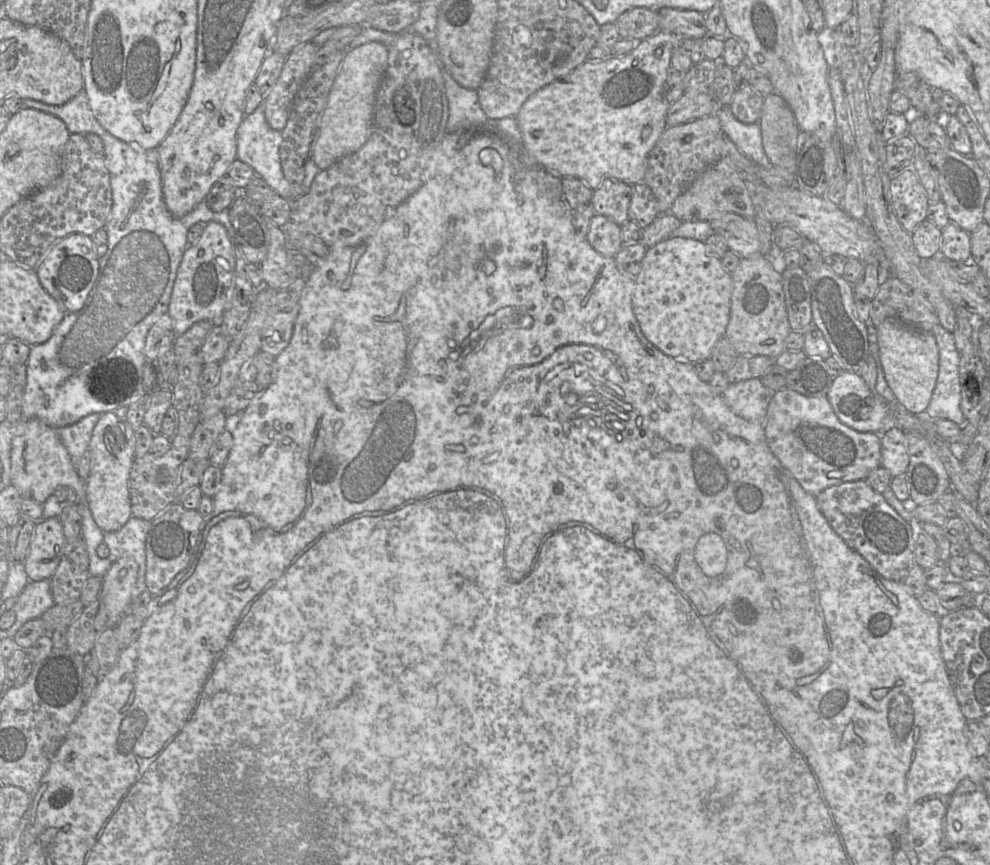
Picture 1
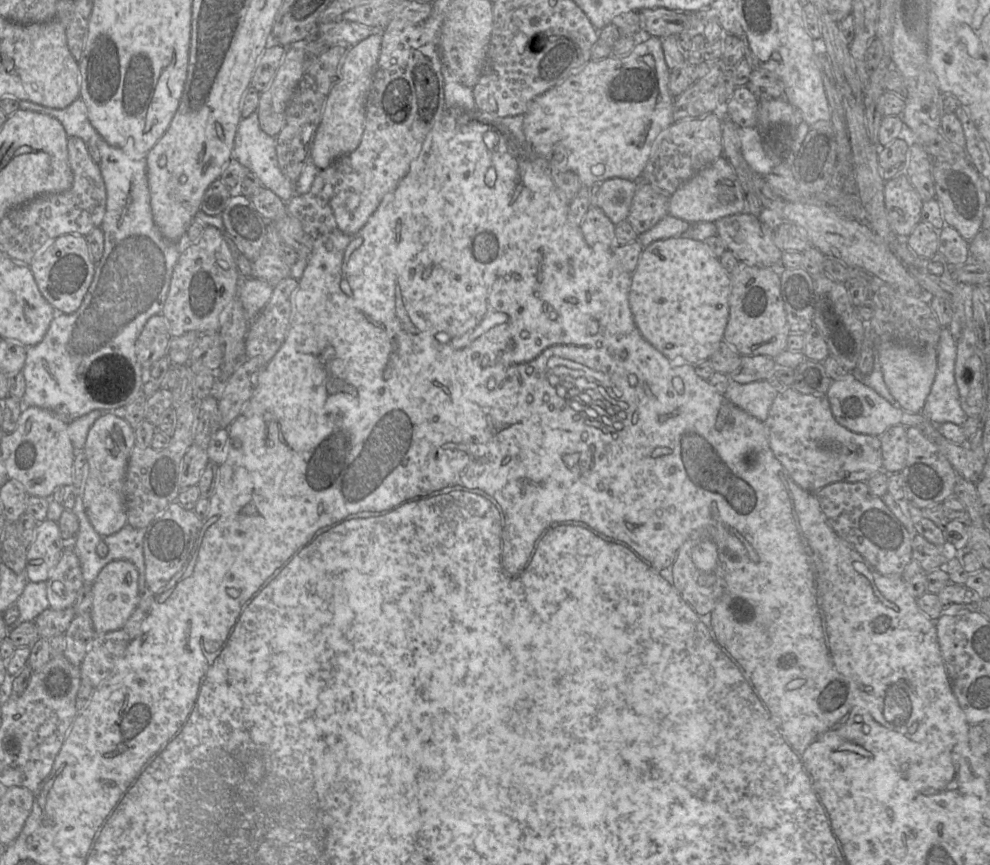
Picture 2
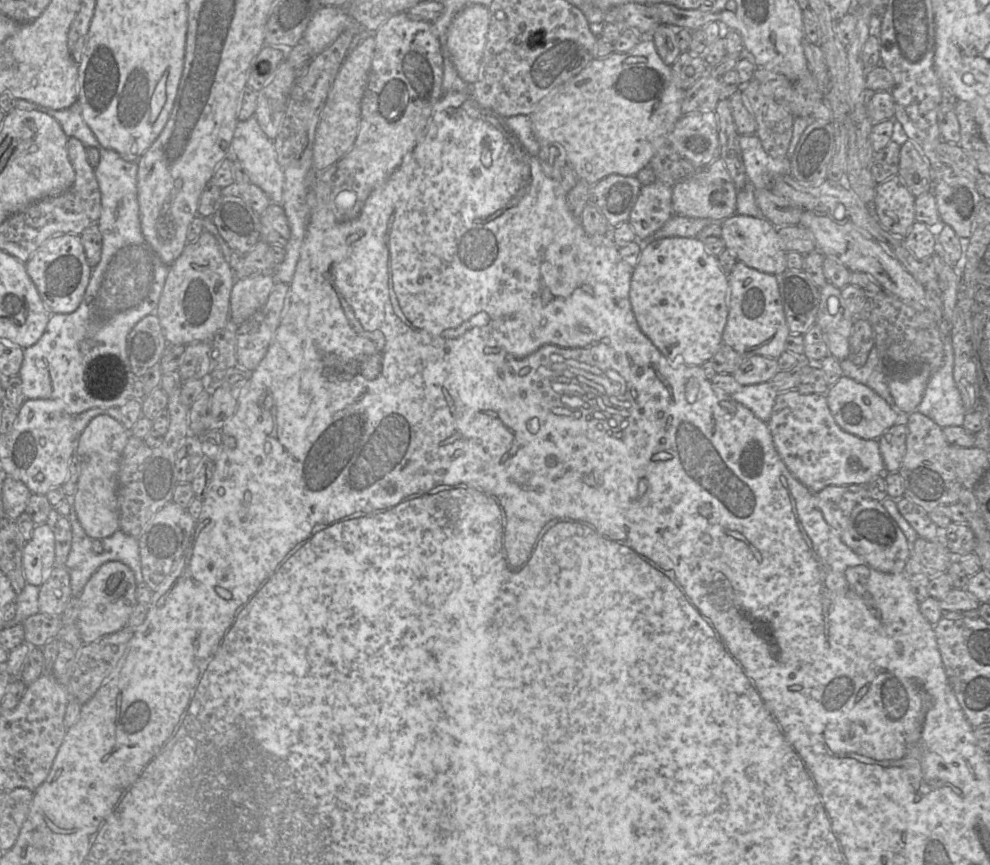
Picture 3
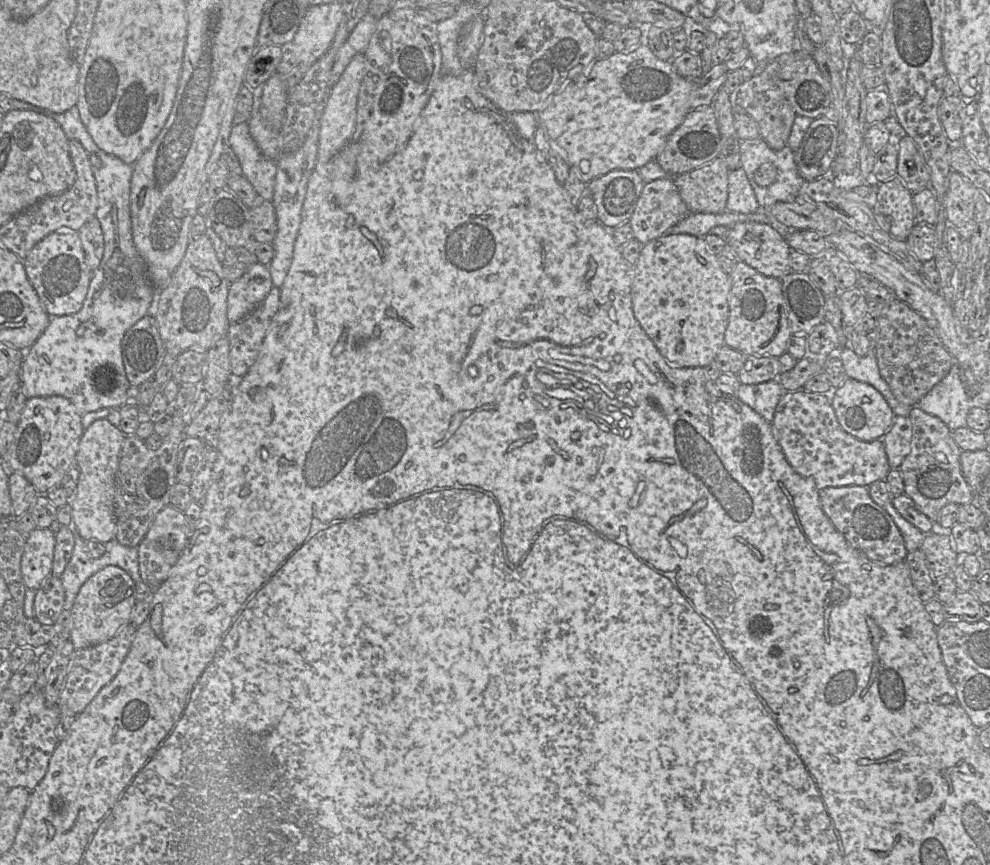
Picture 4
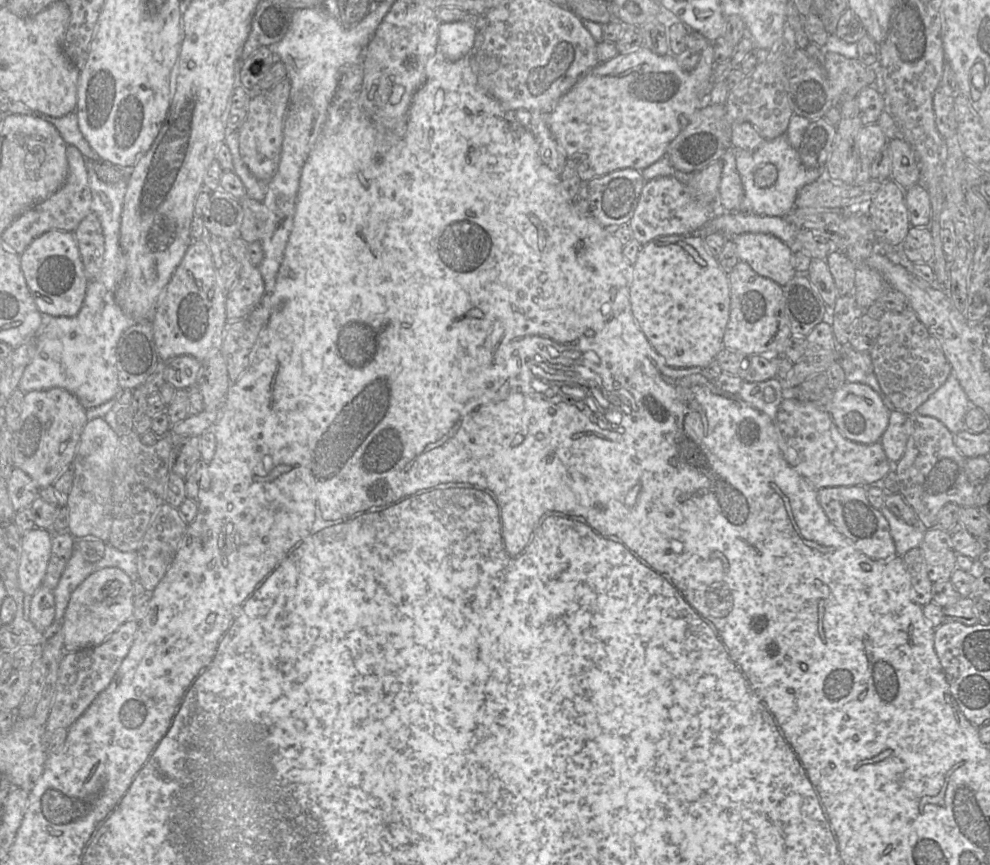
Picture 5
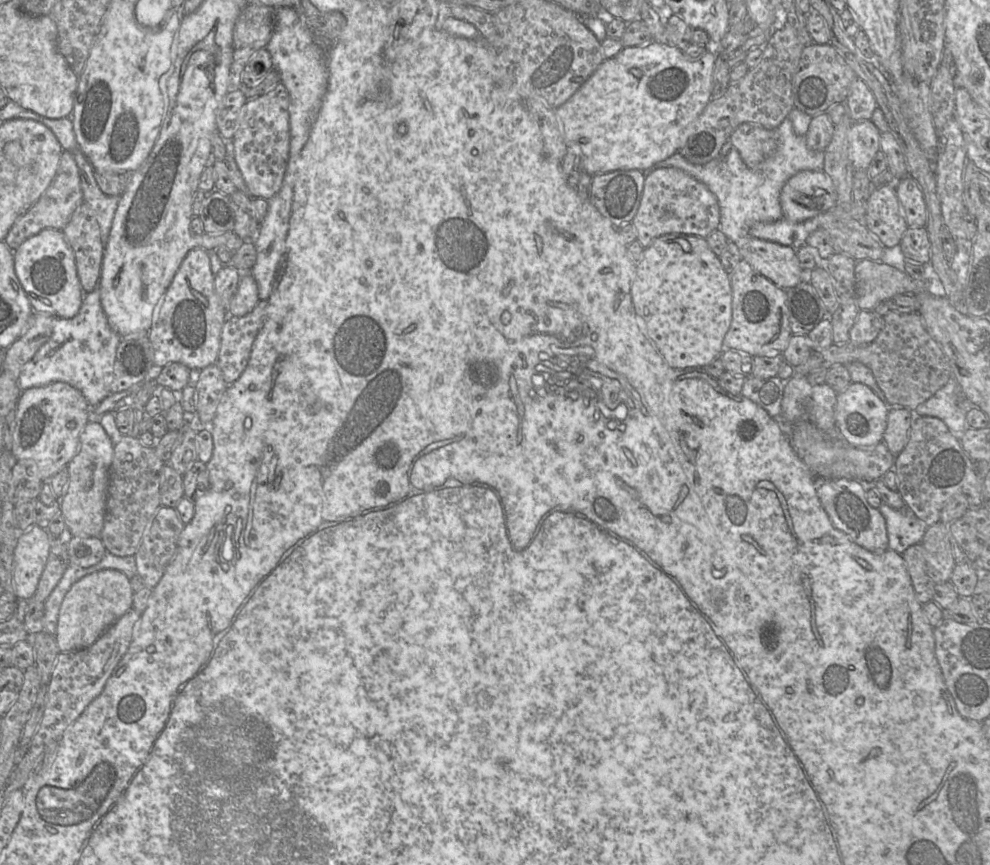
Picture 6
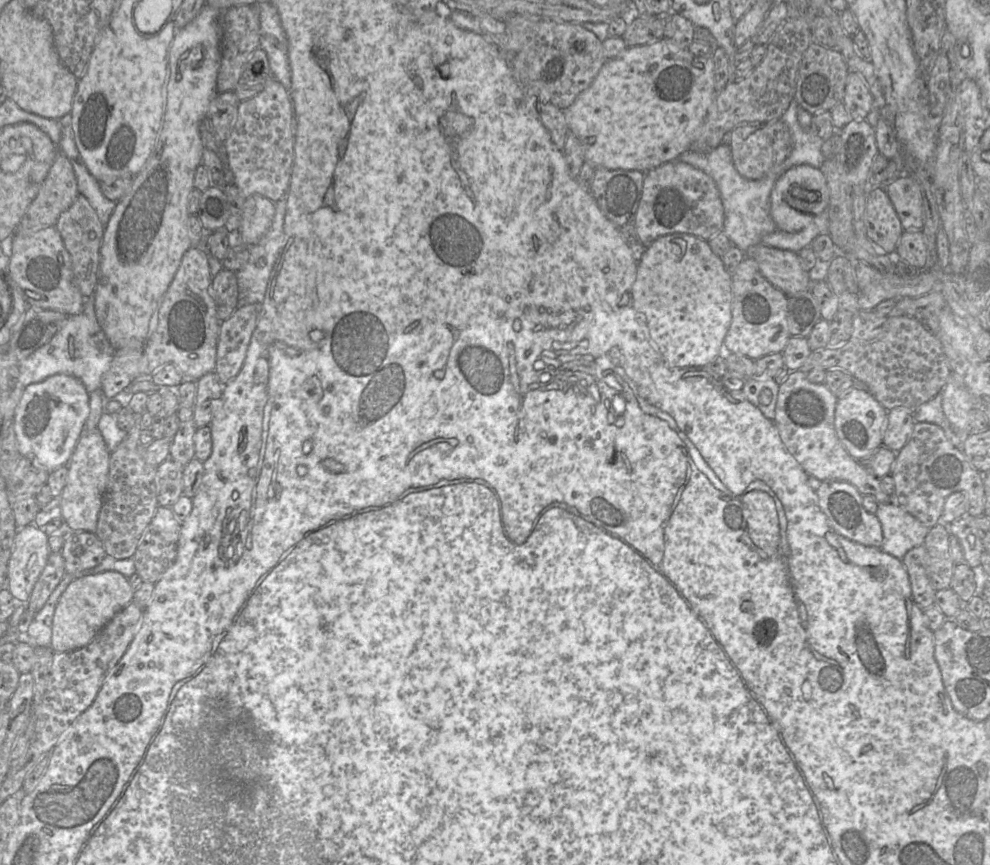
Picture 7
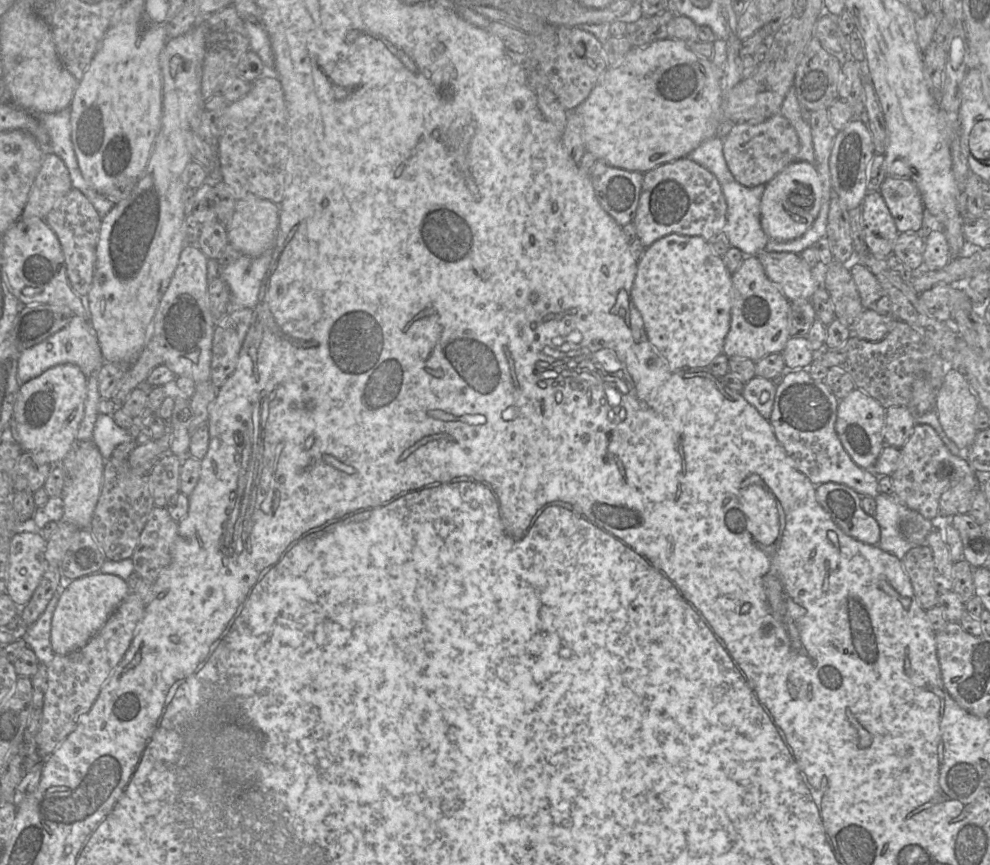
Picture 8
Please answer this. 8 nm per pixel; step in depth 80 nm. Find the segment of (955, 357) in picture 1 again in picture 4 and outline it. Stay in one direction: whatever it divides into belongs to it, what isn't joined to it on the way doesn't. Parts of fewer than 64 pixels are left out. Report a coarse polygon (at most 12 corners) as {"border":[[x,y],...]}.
{"border":[[960,365],[916,406],[951,431],[967,426],[972,399]]}

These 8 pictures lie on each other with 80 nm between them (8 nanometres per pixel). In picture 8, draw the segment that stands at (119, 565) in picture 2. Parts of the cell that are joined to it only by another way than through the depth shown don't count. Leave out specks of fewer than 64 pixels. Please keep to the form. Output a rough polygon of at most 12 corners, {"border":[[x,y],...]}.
{"border":[[94,573],[71,581],[52,617],[53,652],[84,647],[130,592]]}

